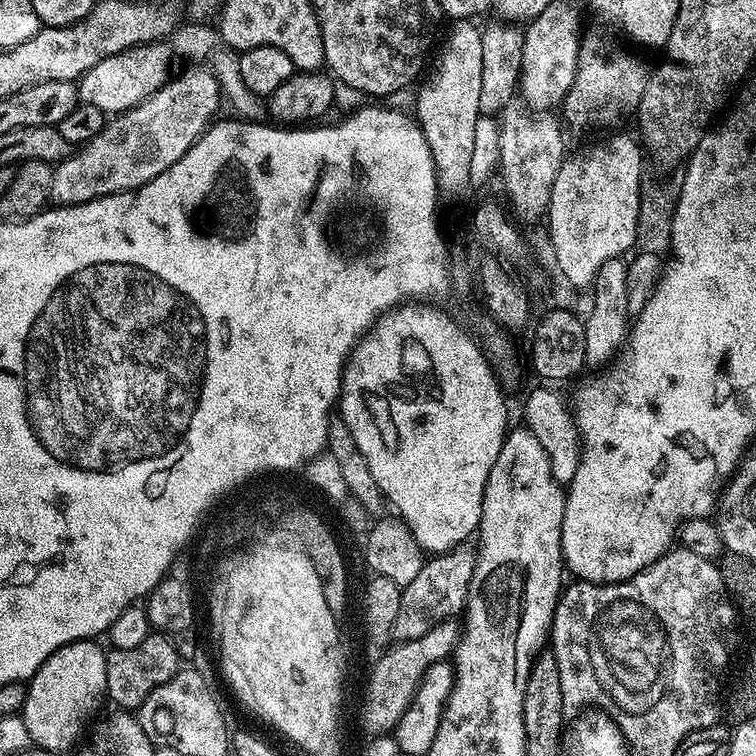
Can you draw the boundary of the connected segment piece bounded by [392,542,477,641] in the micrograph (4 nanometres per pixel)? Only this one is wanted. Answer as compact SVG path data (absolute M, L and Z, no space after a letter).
M465 542L449 552L441 552L425 559L422 570L418 570L414 582L403 585L402 603L398 605L398 619L394 622L392 631L397 641L422 638L426 630L434 630L434 626L446 619L459 617L459 612L461 615L465 611L476 565L477 549L470 545L471 543Z

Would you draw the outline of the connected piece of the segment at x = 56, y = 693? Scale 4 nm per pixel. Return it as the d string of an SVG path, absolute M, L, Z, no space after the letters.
M93 639L76 640L60 647L44 660L28 681L27 698L21 716L26 722L33 745L53 753L66 750L73 743L74 746L85 733L86 724L99 710L102 702L105 703L107 653L97 644Z

